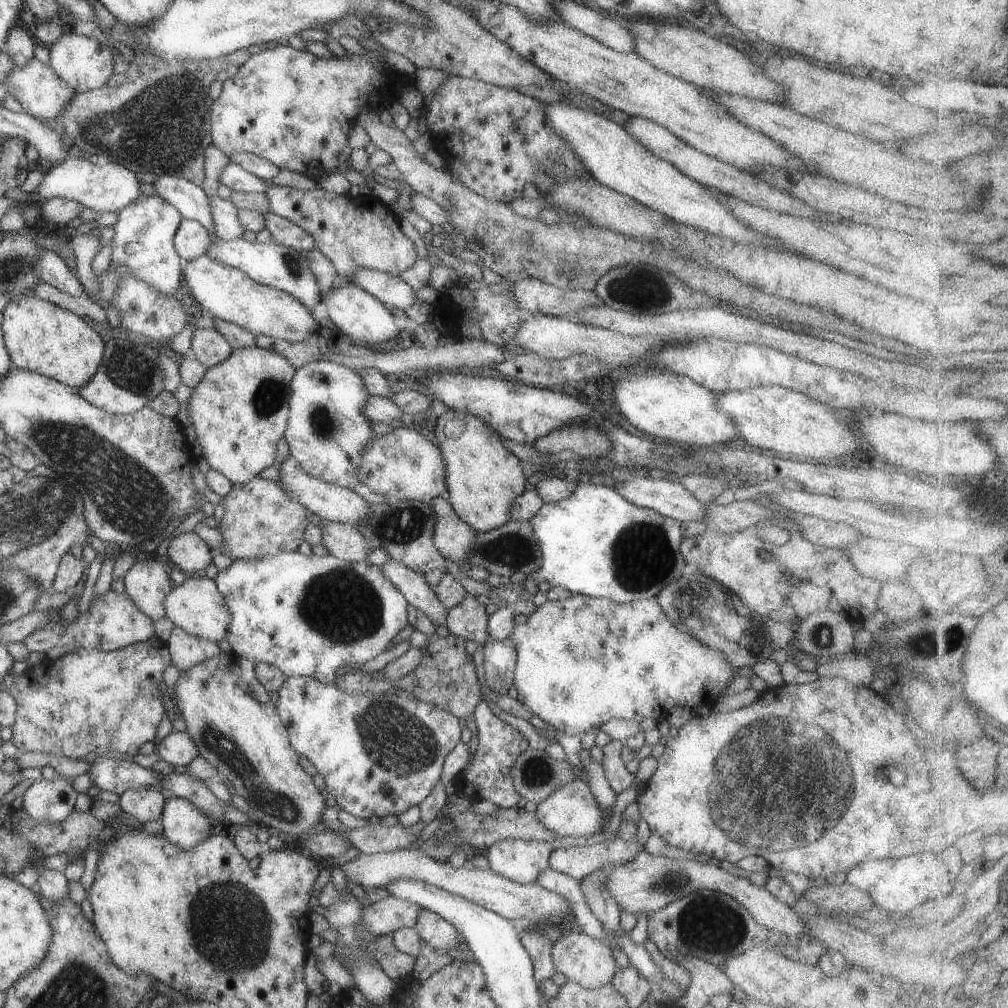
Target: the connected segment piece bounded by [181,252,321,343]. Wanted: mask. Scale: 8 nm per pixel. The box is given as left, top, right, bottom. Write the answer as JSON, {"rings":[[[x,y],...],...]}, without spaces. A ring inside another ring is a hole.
{"rings":[[[206,252],[196,259],[184,262],[181,274],[185,279],[185,294],[192,295],[190,302],[198,306],[204,314],[235,323],[255,336],[265,335],[298,343],[321,329],[312,314],[290,294],[259,284],[244,272],[210,259]]]}

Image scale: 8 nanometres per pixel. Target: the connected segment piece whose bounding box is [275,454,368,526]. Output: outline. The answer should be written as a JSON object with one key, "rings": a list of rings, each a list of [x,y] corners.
{"rings":[[[286,455],[275,465],[279,470],[279,479],[277,482],[290,499],[302,504],[309,512],[316,514],[323,521],[335,521],[340,523],[349,523],[356,526],[356,522],[363,518],[368,509],[365,500],[350,489],[330,485],[322,480],[313,478],[307,474],[294,460],[293,457]]]}

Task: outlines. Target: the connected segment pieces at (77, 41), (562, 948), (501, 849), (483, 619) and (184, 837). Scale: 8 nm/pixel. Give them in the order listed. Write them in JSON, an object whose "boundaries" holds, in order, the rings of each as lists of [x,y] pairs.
{"boundaries":[[[[67,27],[62,35],[48,48],[48,65],[54,73],[75,93],[106,86],[113,62],[107,45],[100,45],[93,37],[76,34]]],[[[567,931],[559,935],[550,946],[550,957],[555,972],[565,975],[567,981],[573,981],[586,989],[596,989],[609,983],[617,970],[611,957],[611,948],[603,940],[594,939],[581,932]]],[[[557,837],[554,843],[501,839],[490,844],[484,851],[490,870],[516,883],[533,884],[539,871],[548,867],[548,854],[556,847],[584,847],[589,842],[584,837]]],[[[467,593],[462,601],[447,611],[444,626],[453,636],[461,636],[465,641],[473,640],[477,646],[483,646],[488,638],[487,619],[484,606],[476,601],[474,595]]],[[[183,797],[164,799],[159,819],[164,838],[182,849],[198,845],[213,828],[209,818]]]]}

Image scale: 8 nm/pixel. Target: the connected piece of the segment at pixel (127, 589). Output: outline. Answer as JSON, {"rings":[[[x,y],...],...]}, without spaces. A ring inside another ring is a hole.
{"rings":[[[143,556],[139,557],[122,576],[124,592],[131,597],[134,605],[152,621],[164,616],[162,602],[173,587],[168,572],[168,568],[161,562],[152,559],[151,556]]]}

